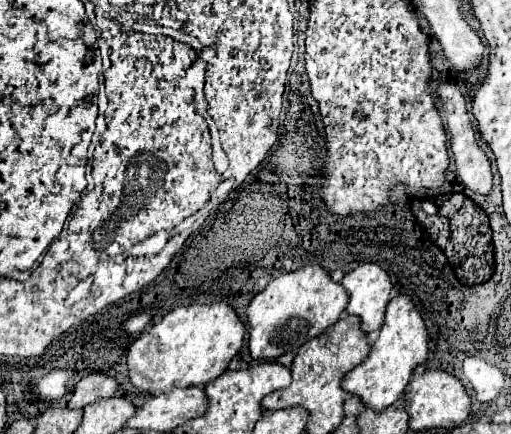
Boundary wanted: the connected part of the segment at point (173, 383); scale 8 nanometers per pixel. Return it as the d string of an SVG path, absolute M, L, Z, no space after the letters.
M226 302L214 304L190 304L168 312L150 332L142 332L140 338L128 350L128 376L130 382L150 394L170 392L172 388L204 386L218 378L238 354L244 344L246 326L238 318L236 310Z

